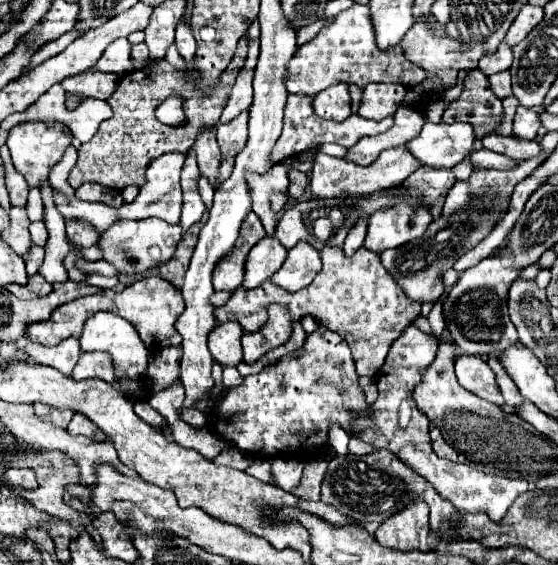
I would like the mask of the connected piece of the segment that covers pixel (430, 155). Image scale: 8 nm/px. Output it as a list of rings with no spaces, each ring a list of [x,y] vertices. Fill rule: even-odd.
[[[426,122],[422,132],[406,146],[426,166],[452,168],[472,152],[472,144],[474,130],[470,124]]]

